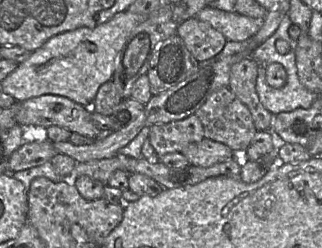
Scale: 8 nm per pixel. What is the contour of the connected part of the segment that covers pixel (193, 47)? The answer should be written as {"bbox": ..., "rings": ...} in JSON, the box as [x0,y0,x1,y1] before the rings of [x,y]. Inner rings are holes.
{"bbox":[177,17,227,63],"rings":[[[196,17],[180,23],[177,28],[177,34],[199,63],[215,58],[227,42],[221,32]]]}

